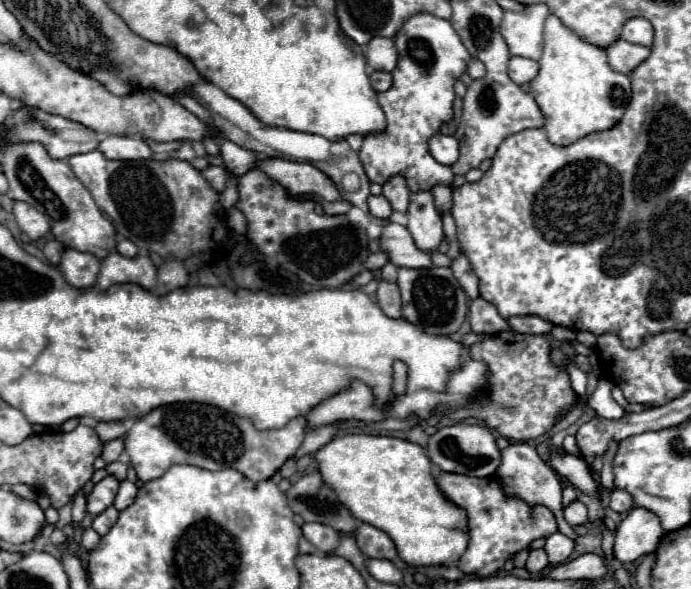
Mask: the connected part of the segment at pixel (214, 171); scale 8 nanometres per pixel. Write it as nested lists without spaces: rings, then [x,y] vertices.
[[[208,167],[200,173],[216,193],[220,193],[224,189],[224,183],[226,183],[226,169],[224,167]]]

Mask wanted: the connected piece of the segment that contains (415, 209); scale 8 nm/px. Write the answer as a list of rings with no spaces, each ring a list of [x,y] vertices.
[[[430,191],[412,193],[408,217],[408,231],[412,231],[416,247],[420,247],[422,251],[438,249],[440,241],[444,239],[442,215],[436,209],[434,195]]]

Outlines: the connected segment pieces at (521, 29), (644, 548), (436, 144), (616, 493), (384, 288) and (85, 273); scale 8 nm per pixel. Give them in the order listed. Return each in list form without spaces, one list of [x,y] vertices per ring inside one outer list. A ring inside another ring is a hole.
[[[544,3],[526,5],[522,11],[504,11],[500,33],[504,35],[510,53],[540,59],[542,55],[542,31],[550,9]]]
[[[634,507],[614,533],[614,557],[620,563],[634,563],[644,555],[654,553],[662,535],[660,519],[648,509]]]
[[[438,133],[438,135],[430,137],[428,149],[430,149],[430,155],[442,165],[452,165],[458,159],[458,141],[450,135]]]
[[[614,489],[612,495],[610,495],[610,509],[622,513],[622,511],[628,511],[632,509],[632,497],[628,491],[622,491],[622,489]]]
[[[380,281],[380,283],[378,283],[378,293],[376,293],[376,297],[378,297],[378,305],[382,307],[382,311],[384,311],[388,317],[396,319],[396,317],[402,315],[400,289],[398,289],[396,283],[392,283],[392,281]]]
[[[66,249],[58,267],[60,271],[66,271],[64,279],[74,287],[94,287],[100,271],[100,259],[92,253]]]

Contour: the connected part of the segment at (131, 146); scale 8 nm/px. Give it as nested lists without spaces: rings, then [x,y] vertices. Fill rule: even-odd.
[[[106,137],[98,147],[108,159],[124,159],[124,161],[142,161],[154,159],[152,149],[142,137]]]

